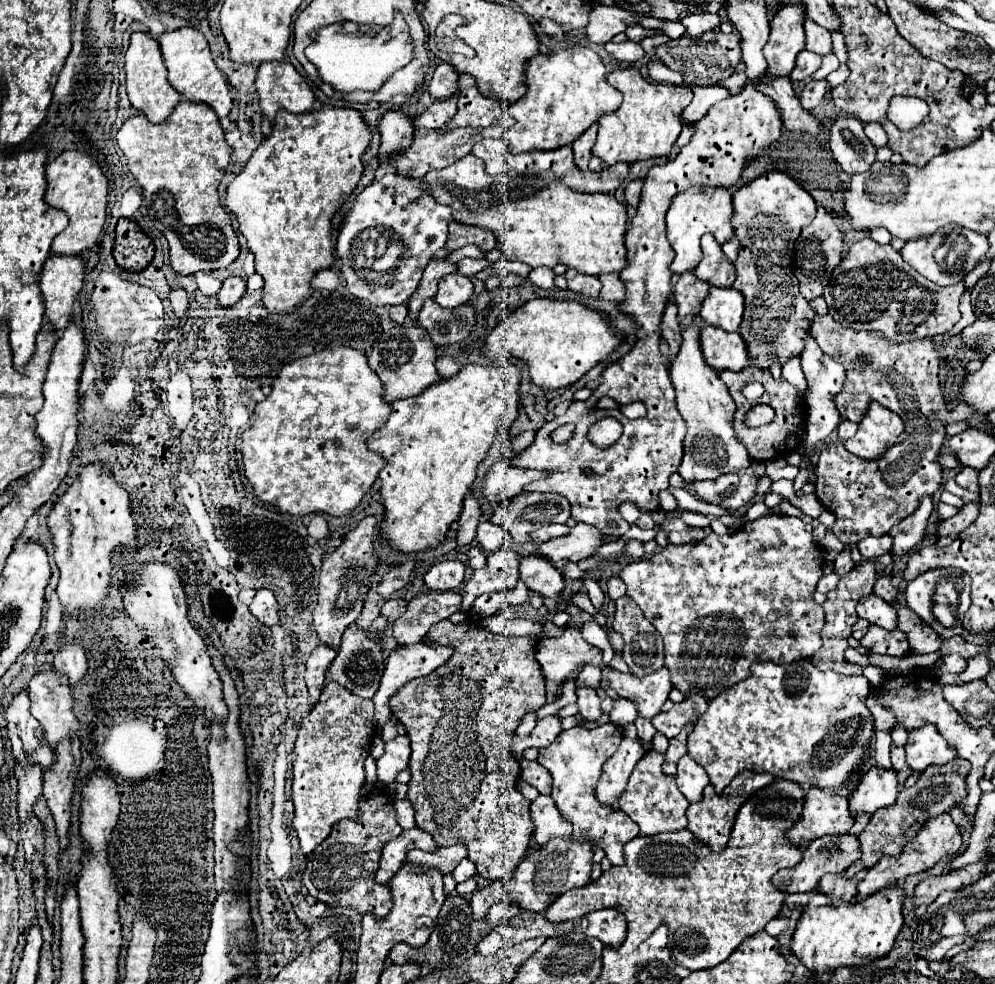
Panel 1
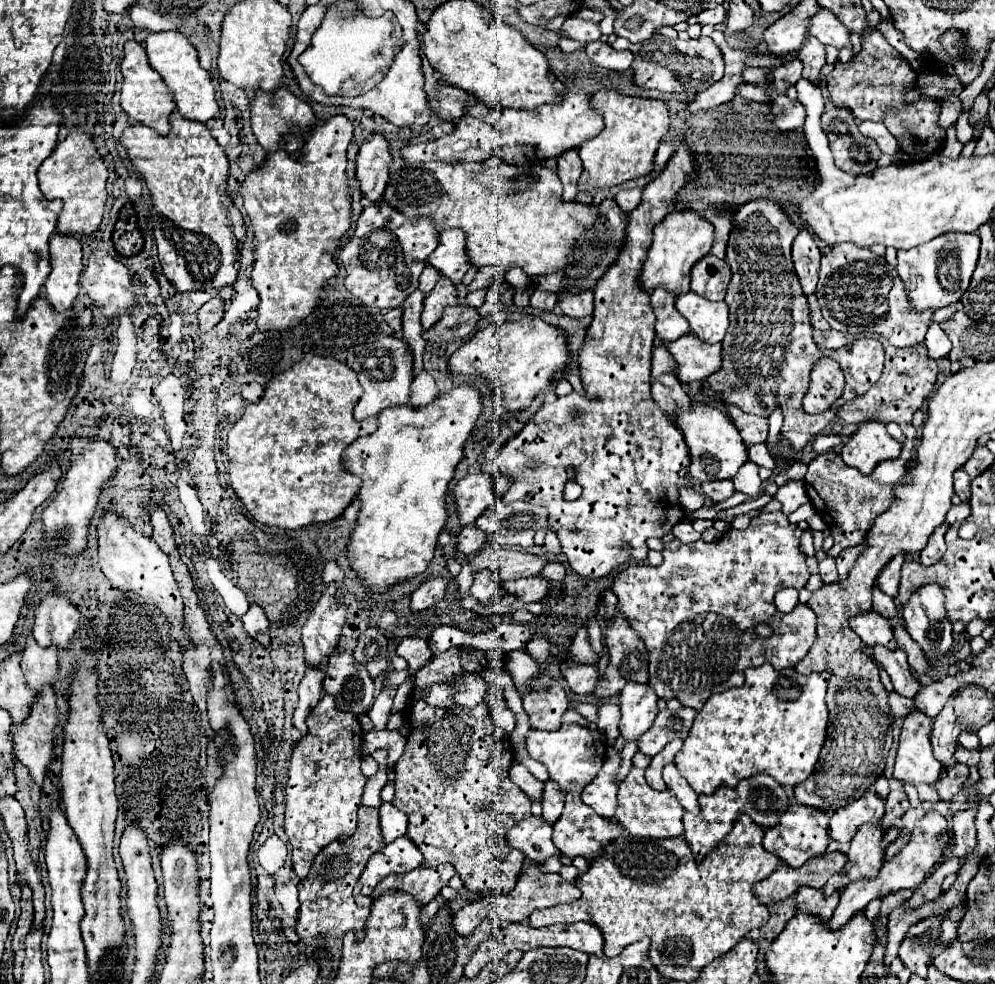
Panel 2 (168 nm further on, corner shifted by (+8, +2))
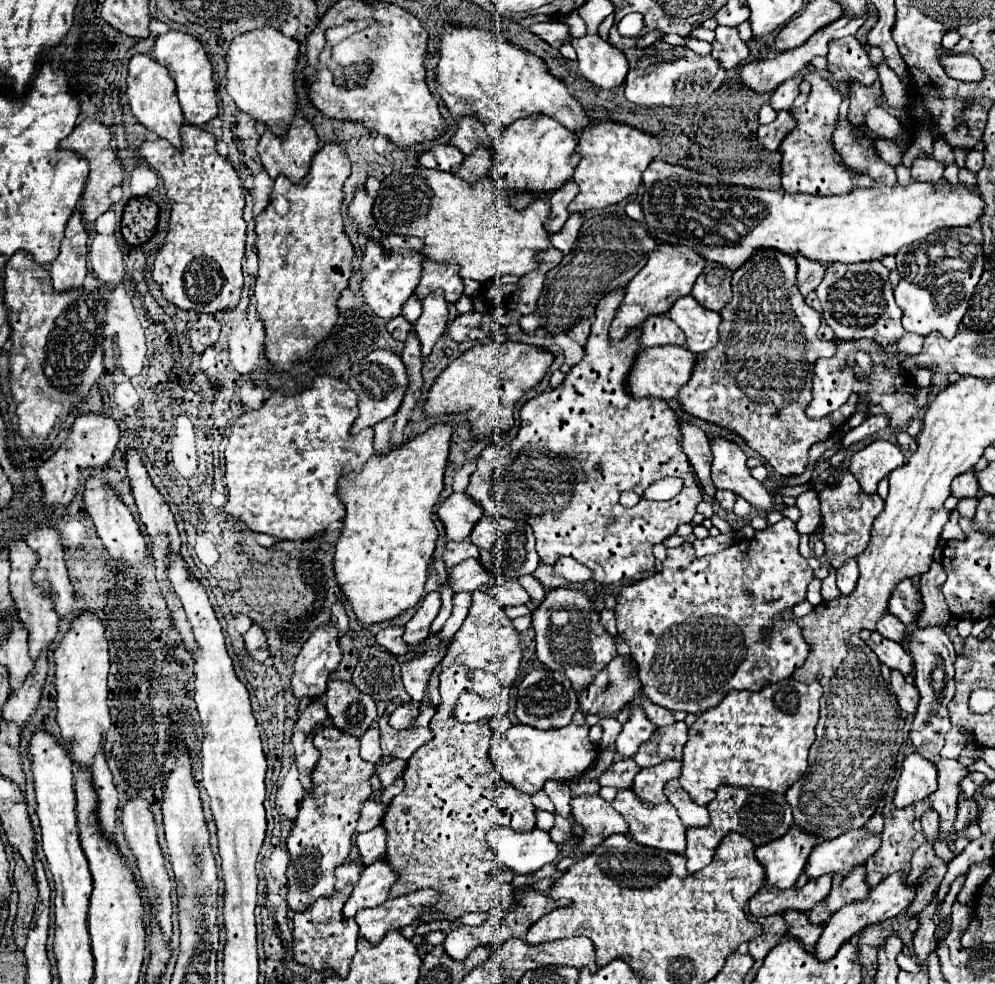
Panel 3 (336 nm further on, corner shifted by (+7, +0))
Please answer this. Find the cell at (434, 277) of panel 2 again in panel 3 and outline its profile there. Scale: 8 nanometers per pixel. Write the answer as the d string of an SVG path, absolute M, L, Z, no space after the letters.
M413 294L413 297L403 305L403 317L405 317L409 323L415 323L421 313L422 303L419 303L419 299L415 299L415 294Z

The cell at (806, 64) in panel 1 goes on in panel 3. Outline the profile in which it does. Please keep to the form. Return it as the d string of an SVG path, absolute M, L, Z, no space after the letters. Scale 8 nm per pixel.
M791 77L791 79L787 79L785 83L781 83L781 85L773 91L773 95L771 95L771 99L769 99L769 105L771 105L777 113L779 113L779 111L789 111L791 105L793 105L793 101L795 101L795 97L799 95L799 83L801 83L799 77Z

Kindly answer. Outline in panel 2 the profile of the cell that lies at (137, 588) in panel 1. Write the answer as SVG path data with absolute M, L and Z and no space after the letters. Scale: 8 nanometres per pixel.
M106 513L98 525L98 561L104 577L108 579L114 589L130 591L136 595L142 595L154 603L154 607L160 611L160 615L168 621L170 633L176 643L180 643L180 653L186 653L194 647L188 639L188 633L184 629L184 617L182 617L182 597L178 593L174 575L168 565L166 553L148 537L136 533L122 517L116 513Z

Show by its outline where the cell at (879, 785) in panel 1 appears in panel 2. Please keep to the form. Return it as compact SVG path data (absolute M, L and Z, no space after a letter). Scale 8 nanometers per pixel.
M866 791L860 799L850 801L842 809L838 809L830 819L830 835L832 839L844 843L852 841L854 833L862 823L878 823L884 815L884 799L876 791Z

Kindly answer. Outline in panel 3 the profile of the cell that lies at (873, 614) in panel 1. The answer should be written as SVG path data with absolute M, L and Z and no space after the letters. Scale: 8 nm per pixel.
M861 631L861 639L873 649L873 653L879 657L879 661L883 665L887 665L889 669L899 671L903 677L907 677L913 671L913 661L899 643L893 643L873 631Z

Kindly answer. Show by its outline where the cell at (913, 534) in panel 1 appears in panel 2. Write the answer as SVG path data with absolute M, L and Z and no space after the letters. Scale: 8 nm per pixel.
M898 553L898 557L892 557L890 563L886 565L886 569L882 569L882 573L878 575L878 587L888 593L890 597L896 597L898 593L898 583L900 583L900 567L906 561L904 553Z

